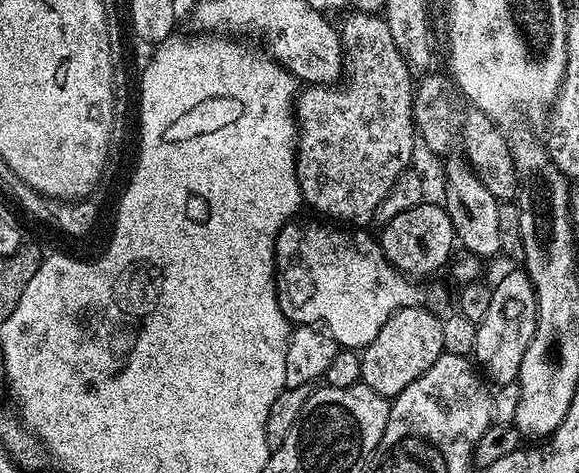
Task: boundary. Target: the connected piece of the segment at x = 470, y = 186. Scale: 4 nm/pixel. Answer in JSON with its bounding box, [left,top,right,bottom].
[443,160,501,259]

